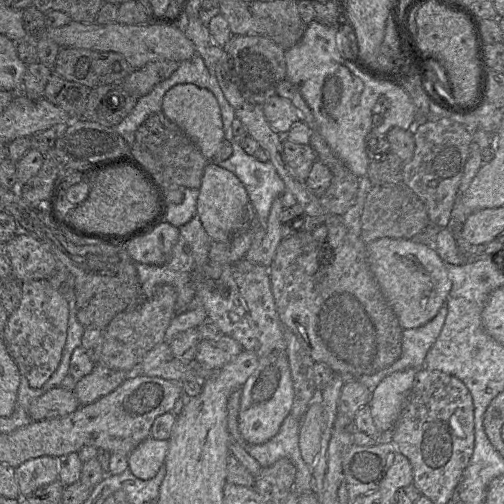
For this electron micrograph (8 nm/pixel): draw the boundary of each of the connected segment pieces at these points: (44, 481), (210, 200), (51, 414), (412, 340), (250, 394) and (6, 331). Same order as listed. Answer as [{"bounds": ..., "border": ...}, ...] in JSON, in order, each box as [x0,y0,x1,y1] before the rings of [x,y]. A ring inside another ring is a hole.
[{"bounds":[15,456,59,496],"border":[[[41,456],[20,464],[15,478],[21,496],[27,496],[38,488],[58,480],[59,457]]]},{"bounds":[196,161,253,242],"border":[[[210,161],[204,169],[196,208],[205,231],[215,242],[230,240],[240,229],[247,227],[248,220],[253,220],[249,195],[242,182],[231,171]]]},{"bounds":[28,387,80,422],"border":[[[56,387],[33,399],[28,406],[28,415],[32,422],[64,417],[80,407],[73,391]]]},{"bounds":[340,301,447,392],"border":[[[445,301],[436,316],[429,322],[417,328],[403,330],[401,356],[390,366],[371,375],[353,376],[350,373],[340,374],[343,384],[347,381],[358,380],[372,392],[386,376],[394,372],[424,367],[425,356],[439,336],[447,312]]]},{"bounds":[238,350,294,444],"border":[[[274,350],[259,358],[253,374],[241,388],[238,416],[239,431],[248,444],[262,444],[274,437],[291,412],[294,391],[291,371],[284,350]]]},{"bounds":[1,279,69,388],"border":[[[48,279],[21,283],[22,297],[19,307],[8,316],[1,335],[8,353],[17,365],[20,374],[25,376],[30,387],[40,388],[57,369],[67,337],[69,309],[66,299],[49,283]]]}]

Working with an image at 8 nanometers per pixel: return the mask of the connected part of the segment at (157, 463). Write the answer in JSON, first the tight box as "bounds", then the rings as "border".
{"bounds":[128,437,169,479],"border":[[[147,437],[128,454],[128,468],[139,479],[153,478],[164,464],[169,440]]]}

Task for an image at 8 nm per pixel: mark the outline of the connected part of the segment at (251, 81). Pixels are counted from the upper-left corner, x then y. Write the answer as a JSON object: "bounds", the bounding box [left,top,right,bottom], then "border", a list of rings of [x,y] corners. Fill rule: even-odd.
{"bounds":[222,35,286,105],"border":[[[232,35],[222,48],[232,63],[233,81],[248,102],[263,105],[268,98],[277,95],[277,84],[286,78],[284,48],[261,35]]]}

